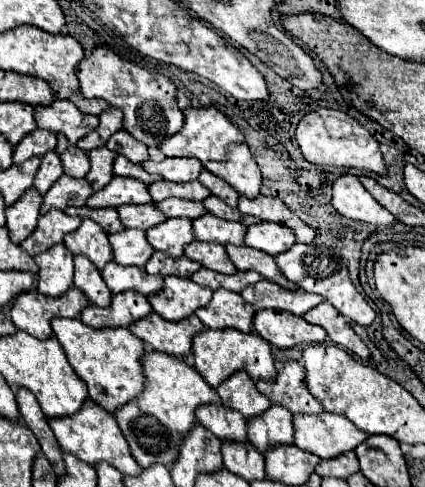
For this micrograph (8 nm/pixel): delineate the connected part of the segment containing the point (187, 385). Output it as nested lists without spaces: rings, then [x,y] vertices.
[[[154,351],[144,355],[142,365],[146,375],[146,389],[114,415],[140,467],[148,469],[150,465],[160,463],[170,469],[178,459],[186,433],[190,433],[196,425],[196,409],[200,405],[220,403],[220,397],[196,369],[188,367],[178,357],[168,357]]]

